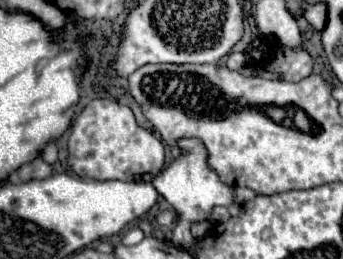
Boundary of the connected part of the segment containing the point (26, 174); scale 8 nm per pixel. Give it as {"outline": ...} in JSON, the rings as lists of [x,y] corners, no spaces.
{"outline":[[[34,158],[32,162],[18,168],[18,176],[22,182],[34,180],[34,178],[48,178],[50,174],[52,174],[52,166],[48,162],[44,162],[42,158]]]}

